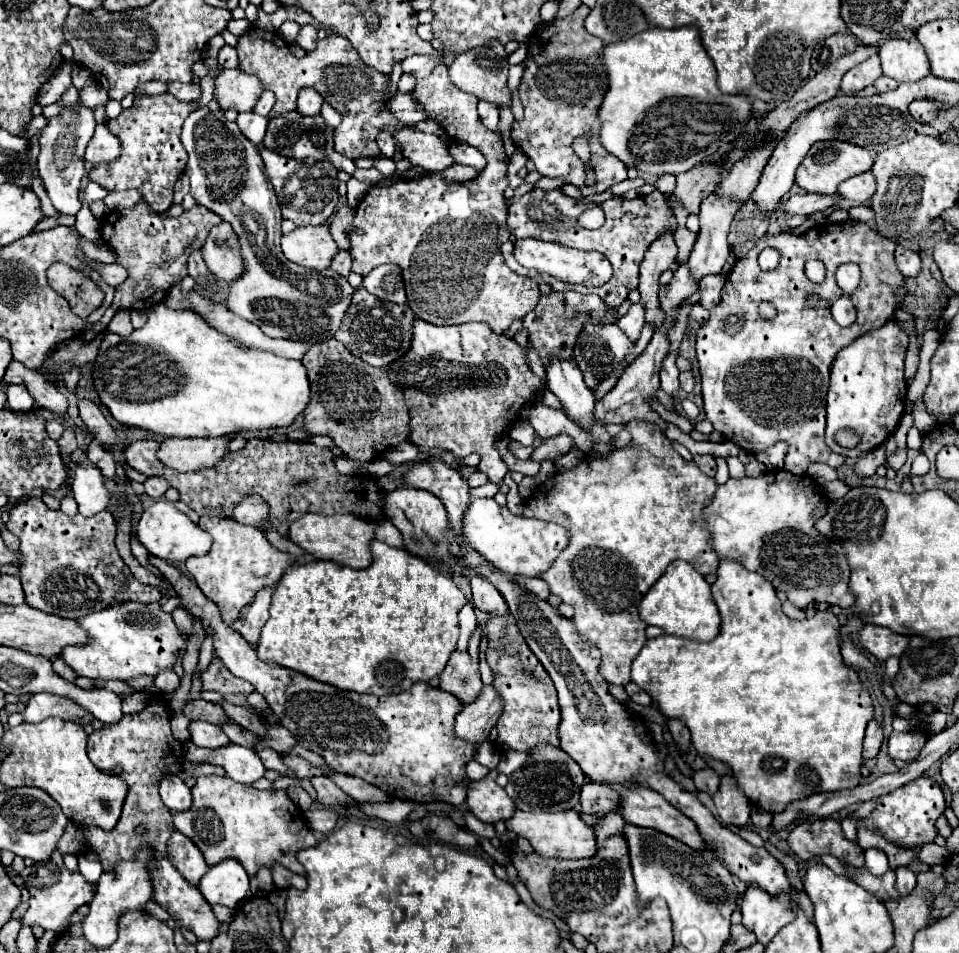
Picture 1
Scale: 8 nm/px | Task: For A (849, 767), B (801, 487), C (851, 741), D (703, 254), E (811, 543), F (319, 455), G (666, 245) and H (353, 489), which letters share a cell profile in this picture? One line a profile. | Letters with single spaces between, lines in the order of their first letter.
A C
B E
D
F H
G

